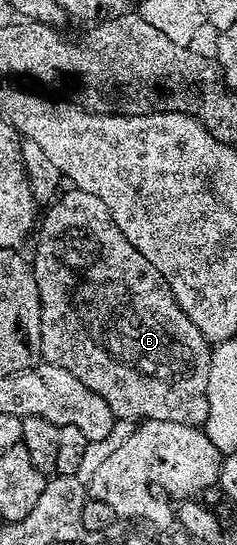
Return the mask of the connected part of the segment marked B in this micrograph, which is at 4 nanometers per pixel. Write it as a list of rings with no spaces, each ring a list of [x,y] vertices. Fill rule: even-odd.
[[[78,188],[68,191],[63,193],[46,210],[45,217],[43,217],[44,212],[40,217],[39,227],[35,232],[37,245],[33,248],[33,256],[31,255],[33,277],[39,286],[39,302],[41,303],[40,359],[44,363],[59,366],[73,374],[75,378],[79,378],[79,382],[83,382],[83,386],[87,386],[87,390],[93,390],[95,394],[99,394],[99,398],[103,398],[103,402],[107,402],[107,406],[111,406],[114,417],[130,422],[162,420],[163,422],[179,422],[194,426],[204,425],[207,418],[205,390],[209,373],[211,341],[201,333],[199,326],[195,326],[195,322],[191,322],[191,318],[187,318],[187,314],[183,314],[179,302],[169,292],[169,285],[153,269],[151,262],[147,262],[147,258],[143,258],[143,254],[139,254],[139,250],[135,250],[135,246],[131,246],[131,242],[127,242],[127,238],[123,238],[123,230],[119,230],[119,226],[115,226],[107,206],[103,206],[103,202],[99,198],[95,198],[95,194],[87,194]]]

